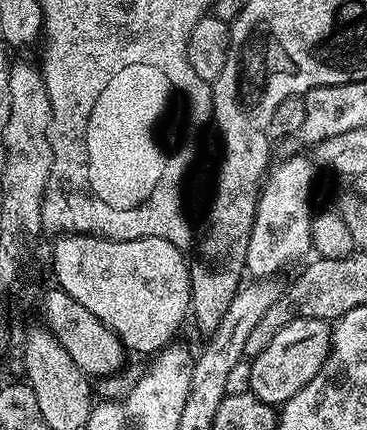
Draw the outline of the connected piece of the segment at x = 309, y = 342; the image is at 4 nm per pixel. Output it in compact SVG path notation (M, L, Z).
M300 316L294 318L273 340L265 347L265 352L261 352L257 357L250 359L251 364L251 389L250 394L257 400L276 408L282 407L325 364L327 353L331 351L332 327L319 316Z

